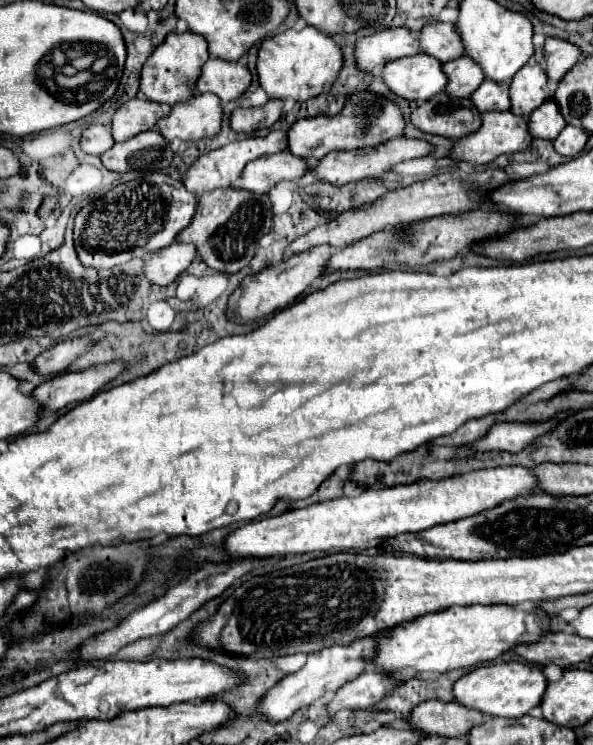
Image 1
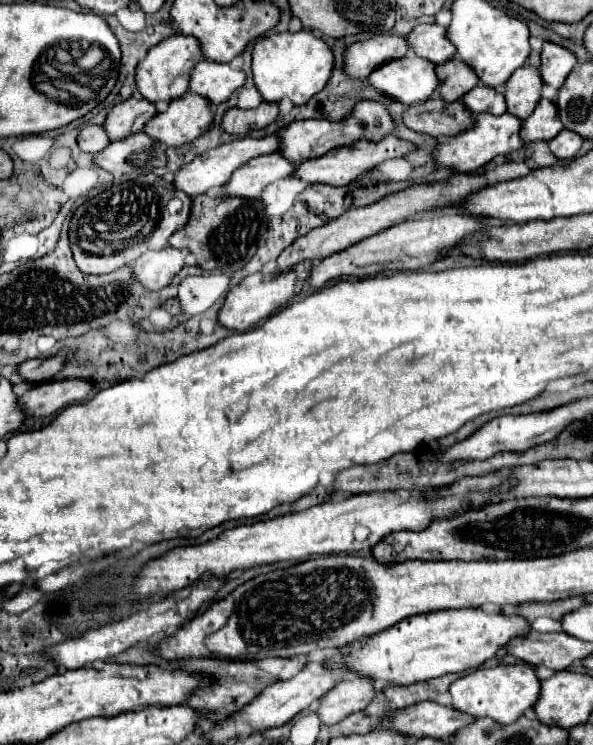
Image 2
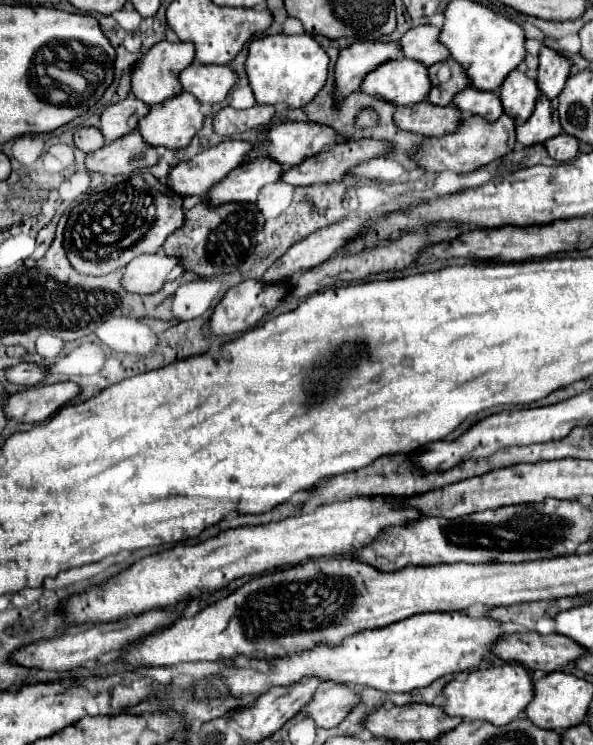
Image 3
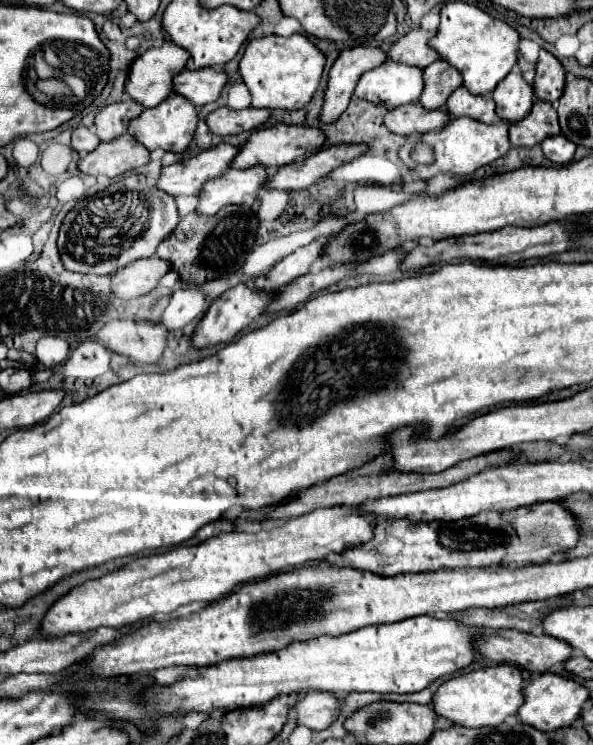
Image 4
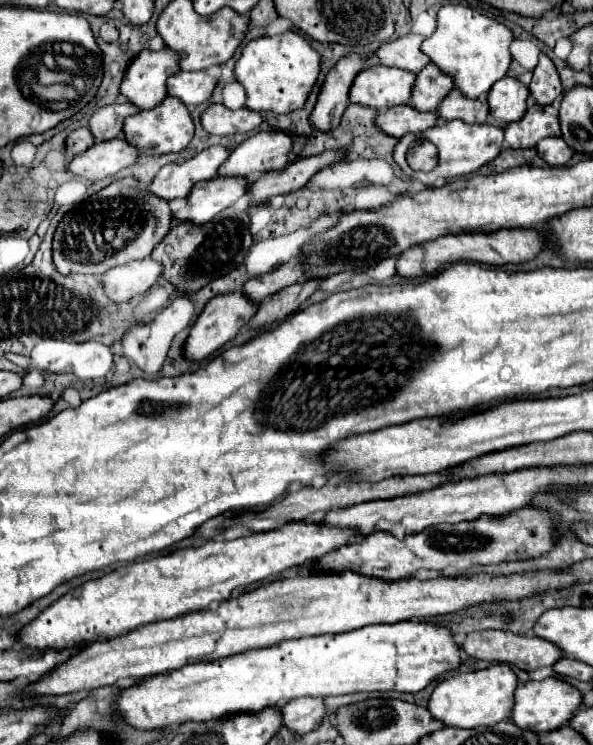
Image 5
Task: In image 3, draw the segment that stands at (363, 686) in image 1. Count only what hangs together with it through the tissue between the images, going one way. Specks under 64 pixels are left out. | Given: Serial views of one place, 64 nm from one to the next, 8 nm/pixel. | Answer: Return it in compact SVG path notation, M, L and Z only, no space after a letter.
M330 684L326 690L322 688L314 694L306 712L316 720L316 726L334 728L356 704L360 704L360 694L352 684Z

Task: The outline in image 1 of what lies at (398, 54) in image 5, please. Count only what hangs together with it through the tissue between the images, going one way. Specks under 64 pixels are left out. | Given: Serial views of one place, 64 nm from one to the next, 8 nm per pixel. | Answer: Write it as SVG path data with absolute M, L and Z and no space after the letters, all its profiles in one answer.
M430 22L420 30L420 46L424 54L436 56L440 62L456 60L464 54L460 32L454 22Z

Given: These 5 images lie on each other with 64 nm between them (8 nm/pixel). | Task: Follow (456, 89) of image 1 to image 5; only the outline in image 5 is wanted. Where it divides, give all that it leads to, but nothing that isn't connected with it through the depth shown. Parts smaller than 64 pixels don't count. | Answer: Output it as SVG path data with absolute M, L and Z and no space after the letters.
M428 64L416 76L410 106L420 112L432 112L436 110L436 104L440 104L440 100L444 100L444 96L450 90L452 90L452 78L444 76L444 72L440 72L440 68L436 68L434 64Z

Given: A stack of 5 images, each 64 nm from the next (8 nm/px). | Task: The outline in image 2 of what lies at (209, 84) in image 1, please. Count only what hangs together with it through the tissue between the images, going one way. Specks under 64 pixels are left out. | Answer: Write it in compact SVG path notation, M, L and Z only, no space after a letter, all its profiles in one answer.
M202 60L190 74L190 92L208 98L212 104L226 102L246 82L242 70L234 70L230 64L216 64Z

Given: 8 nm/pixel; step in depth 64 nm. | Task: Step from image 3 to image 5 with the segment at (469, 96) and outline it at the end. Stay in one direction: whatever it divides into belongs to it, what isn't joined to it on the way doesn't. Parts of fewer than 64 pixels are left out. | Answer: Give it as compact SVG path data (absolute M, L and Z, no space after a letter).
M456 88L440 102L436 108L440 114L440 120L464 120L470 124L484 124L490 116L488 102L484 98L480 100L468 100L462 92L456 92Z

